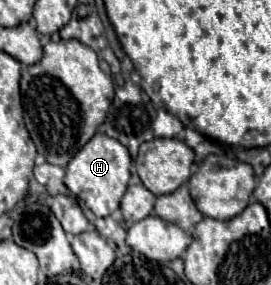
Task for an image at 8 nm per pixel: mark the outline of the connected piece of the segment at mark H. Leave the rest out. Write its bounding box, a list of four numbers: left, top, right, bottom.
[64,133,132,217]

